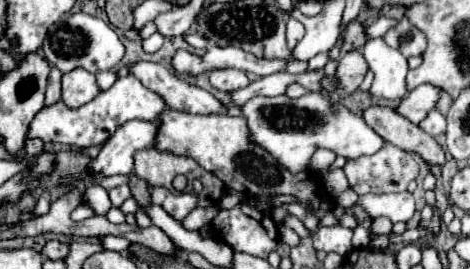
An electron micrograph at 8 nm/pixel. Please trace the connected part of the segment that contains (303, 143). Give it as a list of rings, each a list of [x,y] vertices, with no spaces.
[[[305,93],[299,99],[289,99],[287,95],[253,97],[241,107],[241,115],[247,119],[249,141],[271,153],[275,161],[291,173],[311,170],[311,157],[319,147],[355,159],[361,155],[373,155],[385,143],[361,115],[343,107],[339,99],[321,93]]]

